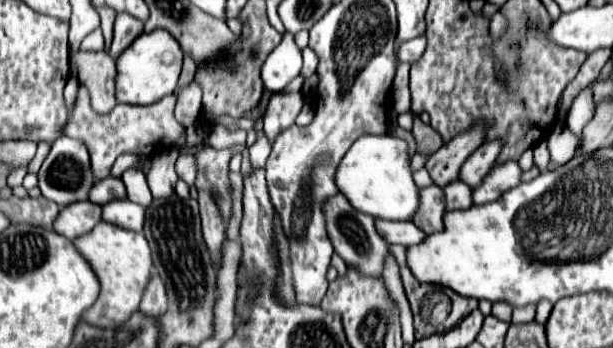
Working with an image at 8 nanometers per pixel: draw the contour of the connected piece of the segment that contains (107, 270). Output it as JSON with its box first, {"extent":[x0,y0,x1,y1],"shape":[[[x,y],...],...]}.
{"extent":[73,221,153,329],"shape":[[[101,221],[101,225],[93,229],[93,233],[87,233],[85,237],[79,237],[73,243],[77,245],[79,253],[83,253],[85,259],[93,265],[93,271],[97,273],[101,281],[101,293],[93,309],[85,313],[83,321],[101,329],[117,329],[125,325],[129,317],[139,309],[139,303],[145,295],[145,289],[151,279],[151,271],[153,271],[151,249],[145,235]]]}

